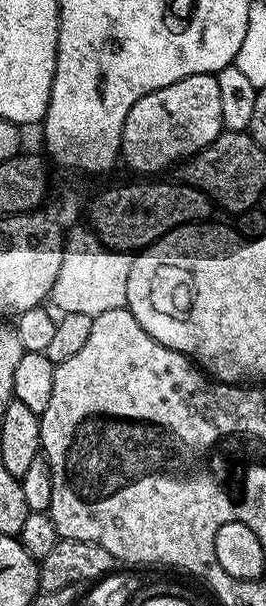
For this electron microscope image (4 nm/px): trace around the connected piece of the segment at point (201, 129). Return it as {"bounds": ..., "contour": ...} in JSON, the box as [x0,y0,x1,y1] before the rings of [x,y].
{"bounds":[120,74,223,176],"contour":[[[196,74],[195,76],[187,76],[183,80],[175,80],[175,84],[167,84],[167,88],[159,88],[155,92],[151,92],[147,96],[143,96],[139,100],[135,100],[135,104],[131,108],[131,112],[127,112],[127,120],[123,124],[123,132],[121,133],[121,152],[120,157],[133,170],[138,170],[138,175],[153,176],[156,170],[165,170],[168,166],[176,167],[178,164],[184,163],[186,160],[198,154],[203,148],[207,148],[217,137],[223,133],[223,107],[219,101],[219,84],[217,83],[216,74]]]}

